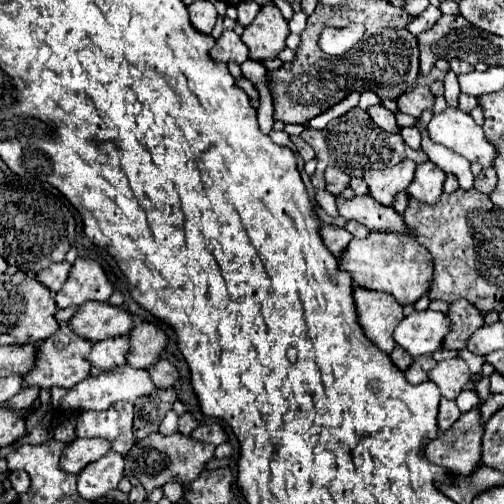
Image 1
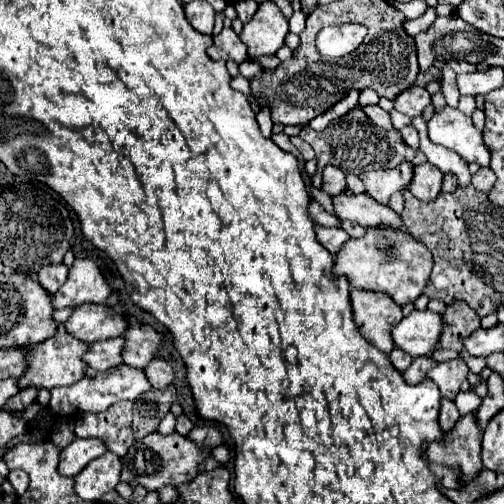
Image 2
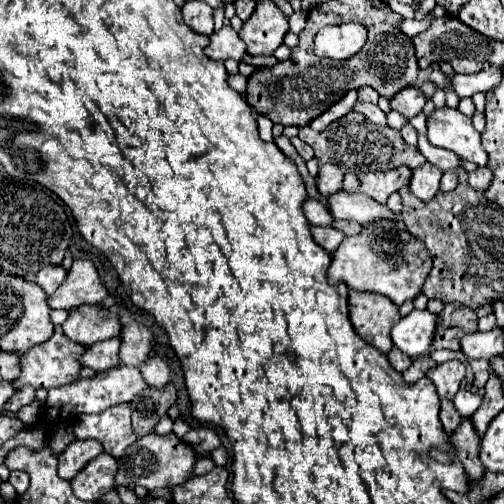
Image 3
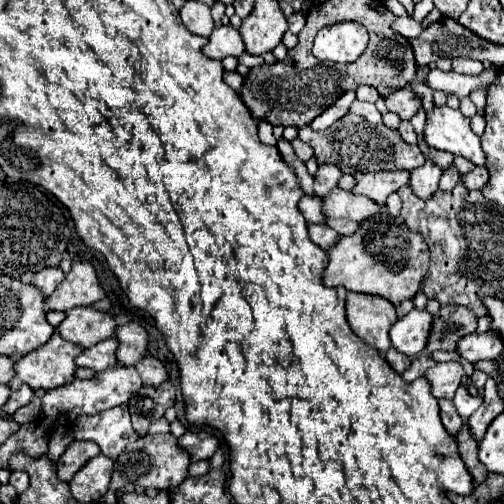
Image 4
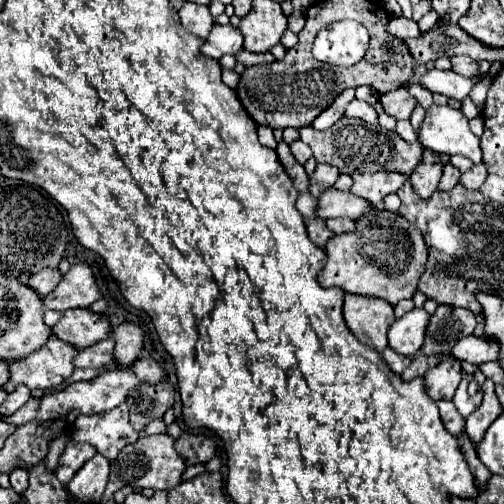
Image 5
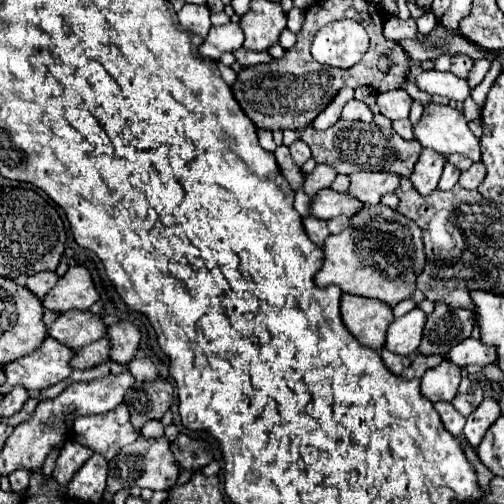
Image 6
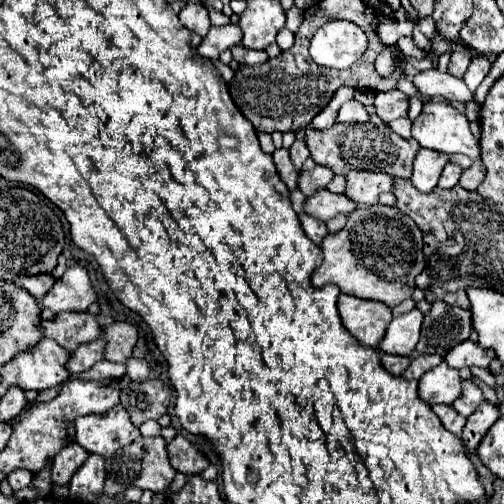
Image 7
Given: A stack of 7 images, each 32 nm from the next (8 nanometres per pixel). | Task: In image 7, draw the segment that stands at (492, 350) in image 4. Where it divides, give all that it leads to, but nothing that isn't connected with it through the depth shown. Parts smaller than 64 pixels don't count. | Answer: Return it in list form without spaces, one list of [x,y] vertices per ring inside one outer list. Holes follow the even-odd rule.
[[[466,340],[462,344],[458,344],[456,348],[452,348],[444,360],[450,368],[472,368],[472,366],[482,366],[482,368],[488,368],[488,364],[494,360],[494,352],[492,350],[484,350],[480,348],[476,342],[472,340]]]

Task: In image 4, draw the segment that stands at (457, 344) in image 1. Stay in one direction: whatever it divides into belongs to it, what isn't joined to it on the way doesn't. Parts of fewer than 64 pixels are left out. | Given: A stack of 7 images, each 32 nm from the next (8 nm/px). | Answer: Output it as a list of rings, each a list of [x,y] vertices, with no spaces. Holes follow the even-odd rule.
[[[440,306],[432,320],[432,334],[424,348],[426,354],[436,350],[452,352],[460,338],[476,330],[476,316],[464,306]]]

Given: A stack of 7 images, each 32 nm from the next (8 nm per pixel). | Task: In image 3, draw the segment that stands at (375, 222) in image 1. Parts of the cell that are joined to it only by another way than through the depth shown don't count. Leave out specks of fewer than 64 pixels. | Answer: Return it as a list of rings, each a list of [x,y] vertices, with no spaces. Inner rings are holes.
[[[334,192],[328,196],[328,212],[332,218],[354,220],[358,224],[368,224],[374,220],[390,220],[396,222],[396,216],[388,210],[388,206],[378,204],[376,200],[360,194],[360,192]]]

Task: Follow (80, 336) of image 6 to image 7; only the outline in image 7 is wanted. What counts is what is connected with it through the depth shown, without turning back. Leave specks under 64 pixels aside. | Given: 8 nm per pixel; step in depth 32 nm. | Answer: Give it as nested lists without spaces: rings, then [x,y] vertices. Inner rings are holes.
[[[60,312],[52,320],[42,320],[40,328],[44,338],[56,340],[68,352],[74,352],[88,340],[100,338],[100,326],[88,312]]]

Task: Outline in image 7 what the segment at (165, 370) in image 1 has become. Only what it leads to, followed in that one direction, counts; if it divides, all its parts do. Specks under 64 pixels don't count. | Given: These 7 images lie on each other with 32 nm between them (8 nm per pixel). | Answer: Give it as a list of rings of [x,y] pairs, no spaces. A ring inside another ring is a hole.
[[[130,356],[126,360],[126,376],[130,380],[134,380],[134,382],[136,380],[146,380],[146,378],[150,378],[150,374],[152,374],[152,370],[150,370],[150,364],[146,360],[134,358],[134,356]]]

